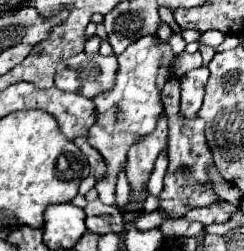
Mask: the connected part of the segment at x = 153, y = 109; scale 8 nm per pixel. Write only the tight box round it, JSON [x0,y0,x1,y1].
[88,36,174,204]

